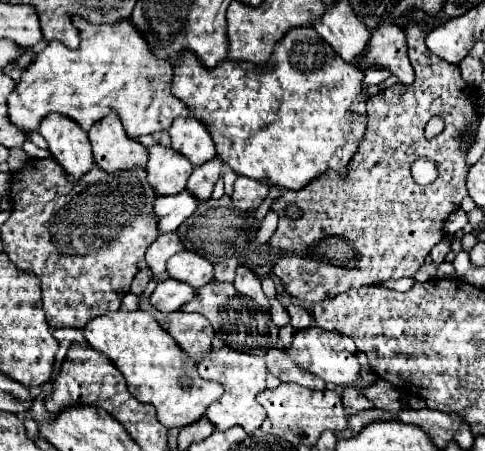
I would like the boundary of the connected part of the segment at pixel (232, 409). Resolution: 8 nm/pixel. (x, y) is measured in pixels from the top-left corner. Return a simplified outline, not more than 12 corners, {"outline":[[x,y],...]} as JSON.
{"outline":[[219,338],[199,362],[201,378],[225,388],[205,414],[217,430],[253,432],[265,420],[255,396],[263,356]]}

